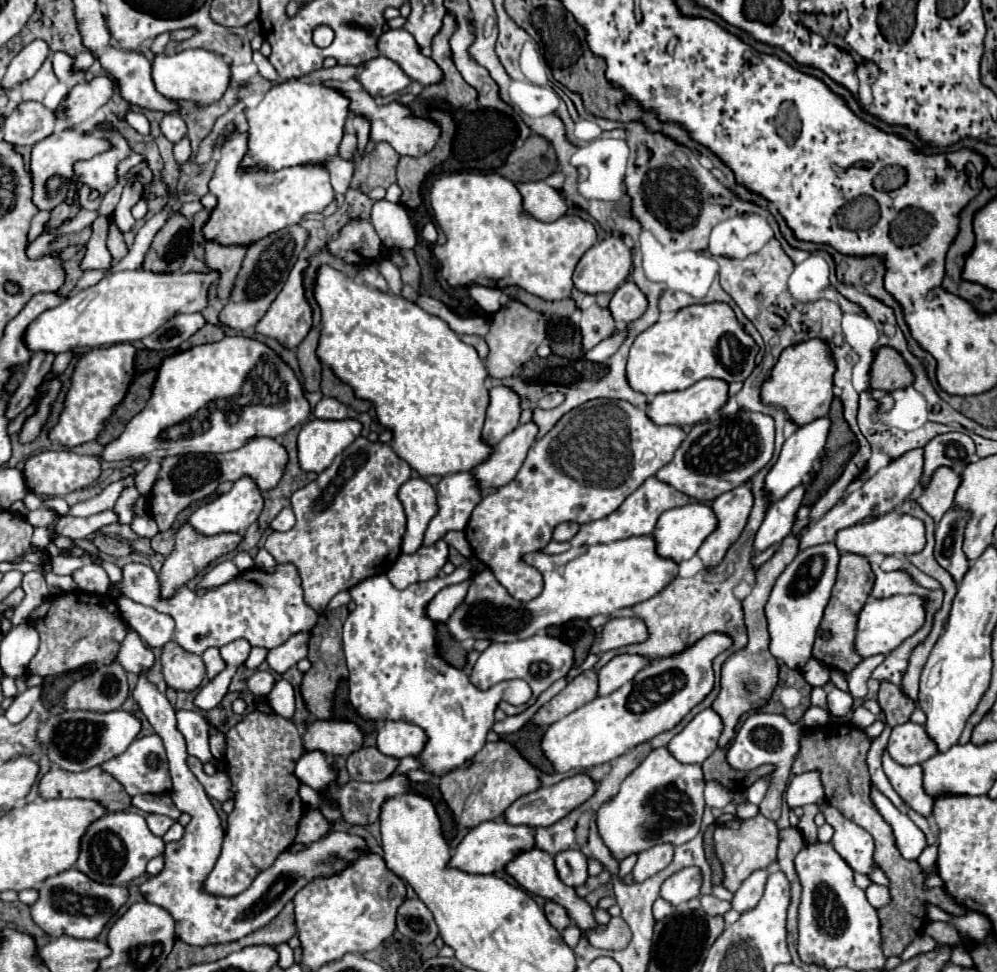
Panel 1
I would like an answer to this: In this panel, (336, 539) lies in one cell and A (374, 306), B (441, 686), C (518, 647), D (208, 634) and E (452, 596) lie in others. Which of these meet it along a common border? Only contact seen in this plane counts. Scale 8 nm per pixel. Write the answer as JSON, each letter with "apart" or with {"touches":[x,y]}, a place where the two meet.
{"A":{"touches":[401,458]},"B":{"touches":[366,578]},"C":"apart","D":{"touches":[301,585]},"E":"apart"}

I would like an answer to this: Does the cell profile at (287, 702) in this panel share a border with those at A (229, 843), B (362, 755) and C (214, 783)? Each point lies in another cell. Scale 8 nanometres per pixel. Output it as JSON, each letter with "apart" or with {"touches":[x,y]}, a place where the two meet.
{"A":{"touches":[281,715]},"B":"apart","C":"apart"}

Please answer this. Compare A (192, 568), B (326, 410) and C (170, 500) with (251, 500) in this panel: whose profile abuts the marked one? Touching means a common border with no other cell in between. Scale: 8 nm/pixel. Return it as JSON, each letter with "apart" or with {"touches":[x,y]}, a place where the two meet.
{"A":{"touches":[213,535]},"B":"apart","C":{"touches":[249,478]}}

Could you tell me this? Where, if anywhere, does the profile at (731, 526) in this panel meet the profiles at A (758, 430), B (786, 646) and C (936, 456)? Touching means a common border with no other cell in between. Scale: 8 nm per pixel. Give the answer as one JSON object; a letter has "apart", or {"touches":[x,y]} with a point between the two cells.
{"A":{"touches":[728,490]},"B":"apart","C":"apart"}

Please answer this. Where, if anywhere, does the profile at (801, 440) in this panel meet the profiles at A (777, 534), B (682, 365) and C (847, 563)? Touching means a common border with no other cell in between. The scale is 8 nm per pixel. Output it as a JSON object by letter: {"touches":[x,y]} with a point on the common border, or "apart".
{"A":{"touches":[787,493]},"B":"apart","C":"apart"}

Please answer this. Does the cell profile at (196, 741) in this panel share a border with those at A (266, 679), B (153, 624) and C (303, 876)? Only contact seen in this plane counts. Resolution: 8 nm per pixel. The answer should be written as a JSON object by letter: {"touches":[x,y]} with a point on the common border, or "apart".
{"A":"apart","B":"apart","C":{"touches":[180,733]}}

